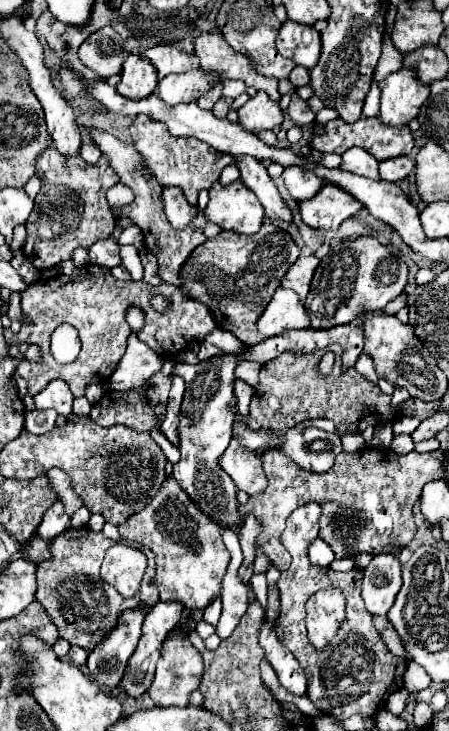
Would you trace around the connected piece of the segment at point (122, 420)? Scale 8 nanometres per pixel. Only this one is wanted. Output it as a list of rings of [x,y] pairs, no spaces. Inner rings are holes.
[[[157,372],[153,378],[149,378],[149,384],[145,384],[141,390],[127,390],[127,392],[115,392],[109,390],[91,410],[93,422],[97,422],[103,428],[109,428],[113,424],[125,424],[137,432],[149,432],[151,428],[159,426],[161,418],[165,416],[165,402],[169,396],[171,378]]]

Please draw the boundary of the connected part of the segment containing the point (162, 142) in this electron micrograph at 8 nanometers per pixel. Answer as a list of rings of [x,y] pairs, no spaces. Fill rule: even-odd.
[[[137,116],[133,124],[129,126],[133,146],[143,156],[143,166],[153,174],[153,178],[161,186],[177,186],[183,190],[189,204],[197,204],[199,190],[209,190],[209,186],[219,180],[219,174],[225,166],[233,162],[231,156],[215,156],[217,150],[213,150],[209,144],[197,140],[197,138],[185,138],[185,136],[171,136],[167,126],[163,122],[153,122],[149,118]]]

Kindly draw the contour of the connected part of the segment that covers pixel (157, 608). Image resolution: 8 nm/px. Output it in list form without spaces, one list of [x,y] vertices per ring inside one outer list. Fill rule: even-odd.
[[[157,602],[147,612],[139,646],[127,664],[125,678],[121,680],[121,688],[125,688],[129,696],[141,696],[143,692],[147,692],[147,686],[153,682],[161,644],[167,632],[179,622],[181,612],[181,602]]]

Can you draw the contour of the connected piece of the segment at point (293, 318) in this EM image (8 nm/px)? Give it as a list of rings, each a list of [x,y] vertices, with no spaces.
[[[277,288],[271,302],[263,310],[263,314],[257,320],[257,330],[265,338],[277,336],[285,330],[299,330],[309,326],[309,316],[305,314],[303,304],[299,302],[297,294],[293,290]]]

